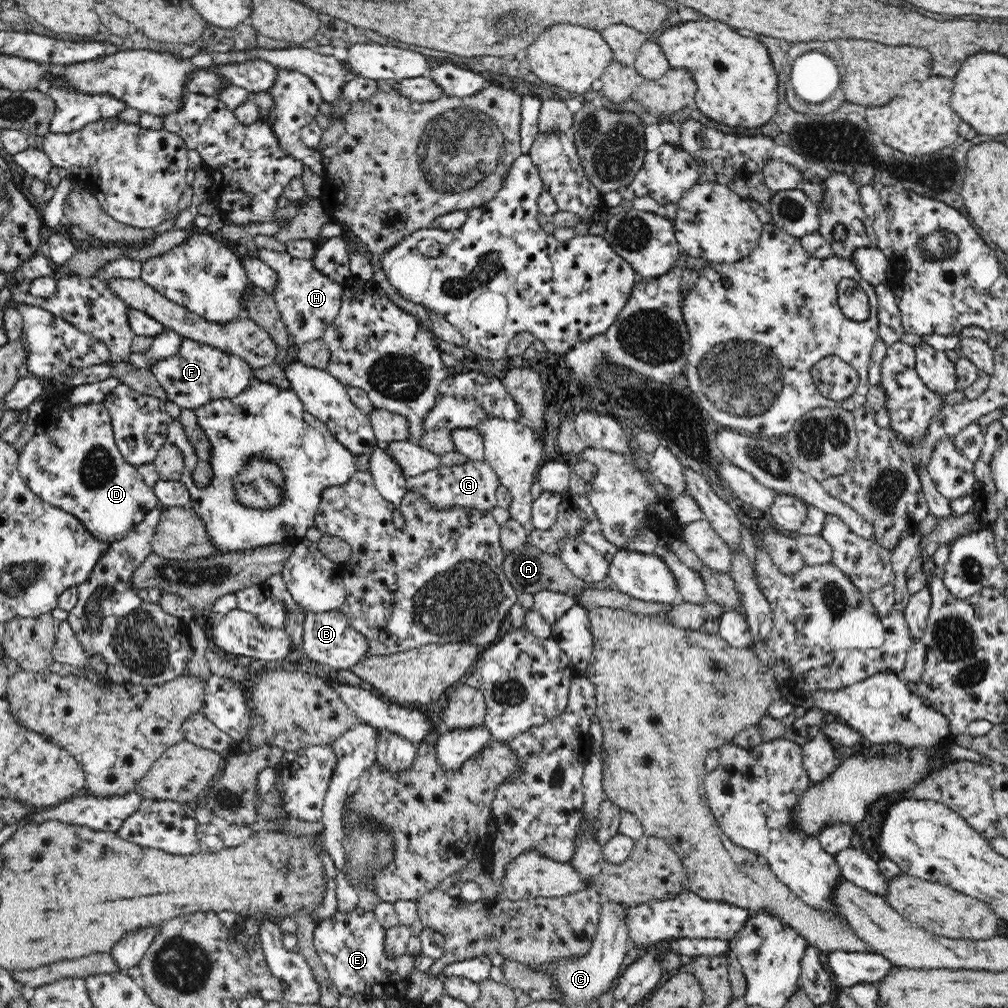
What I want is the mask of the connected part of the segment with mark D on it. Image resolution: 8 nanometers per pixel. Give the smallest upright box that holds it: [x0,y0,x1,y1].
[18,402,161,543]

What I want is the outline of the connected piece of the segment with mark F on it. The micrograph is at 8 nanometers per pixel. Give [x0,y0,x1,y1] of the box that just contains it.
[153,337,256,409]

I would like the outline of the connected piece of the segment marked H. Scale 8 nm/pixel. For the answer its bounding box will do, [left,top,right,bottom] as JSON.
[253,247,343,346]

